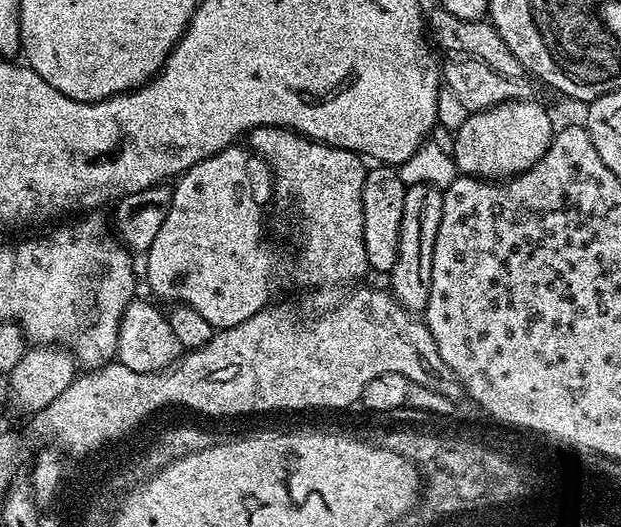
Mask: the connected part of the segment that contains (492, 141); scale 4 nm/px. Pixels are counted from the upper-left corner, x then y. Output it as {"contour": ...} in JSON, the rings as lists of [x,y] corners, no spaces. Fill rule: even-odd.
{"contour":[[[534,98],[510,99],[508,103],[484,111],[470,112],[467,120],[454,128],[453,156],[458,170],[472,179],[502,181],[537,165],[549,149],[557,127],[551,124],[550,113],[535,102]]]}

